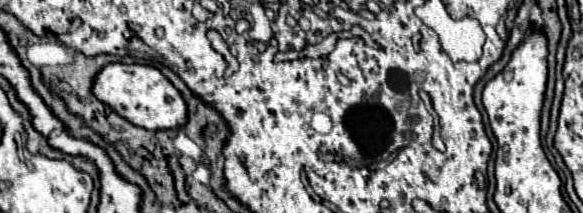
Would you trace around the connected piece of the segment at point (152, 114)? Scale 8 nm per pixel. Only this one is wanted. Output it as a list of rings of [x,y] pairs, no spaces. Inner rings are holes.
[[[108,64],[96,78],[92,92],[100,102],[124,116],[128,122],[146,130],[178,130],[188,122],[188,106],[172,82],[154,66],[144,64]]]

